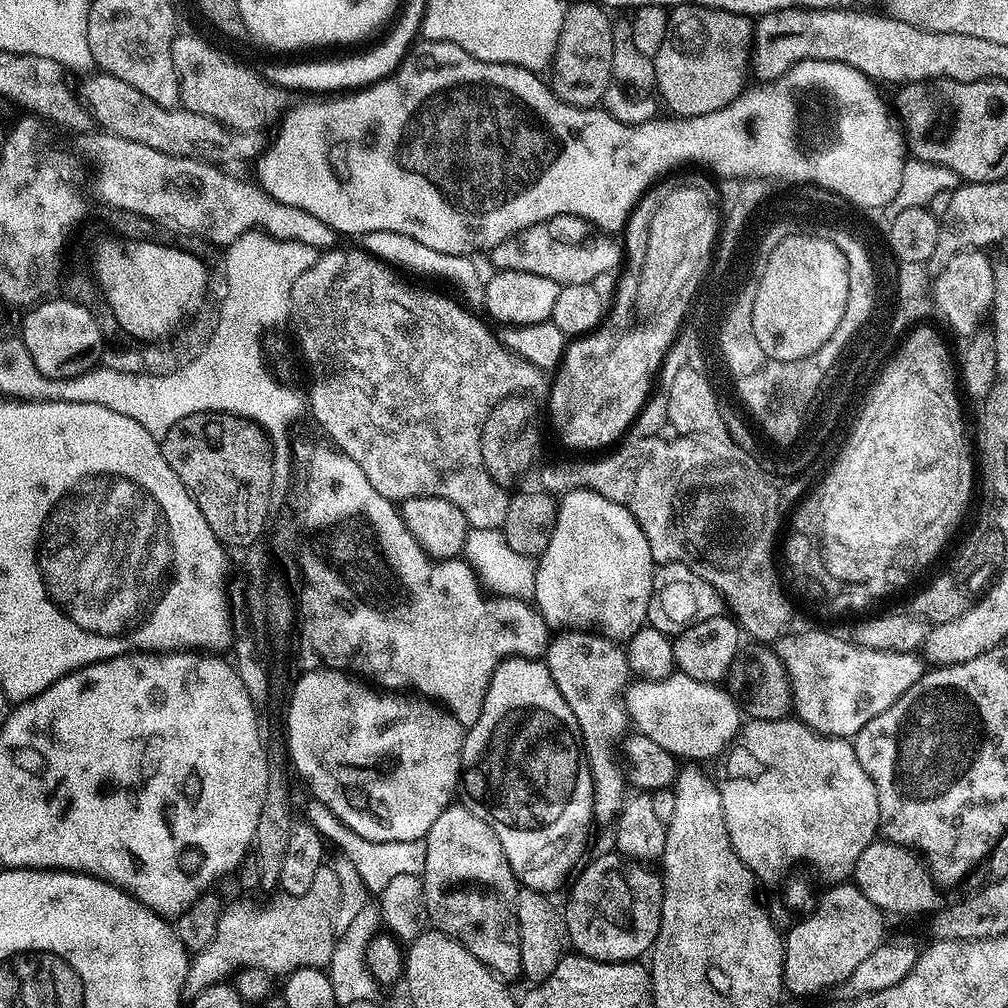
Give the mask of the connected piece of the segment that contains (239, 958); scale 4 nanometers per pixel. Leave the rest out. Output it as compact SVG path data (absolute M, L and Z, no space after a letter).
M321 866L318 874L314 874L314 886L301 896L276 894L272 904L259 904L256 900L240 900L223 909L217 932L208 948L191 957L188 974L182 989L185 997L191 998L210 986L227 981L241 968L260 968L263 972L287 974L300 968L327 969L331 962L332 951L335 950L337 935L332 932L332 917L339 904L338 874L334 874L331 866Z

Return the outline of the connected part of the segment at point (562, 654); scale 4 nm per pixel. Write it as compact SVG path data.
M564 630L553 635L548 641L546 663L550 674L554 678L554 686L566 698L566 706L574 714L580 731L580 743L584 746L584 757L588 759L592 784L596 788L595 819L600 822L608 822L619 813L621 805L626 799L626 774L625 771L612 758L612 742L625 733L624 727L629 727L628 713L622 705L622 691L629 683L628 657L625 649L615 640L608 640L594 632L582 632L579 630Z

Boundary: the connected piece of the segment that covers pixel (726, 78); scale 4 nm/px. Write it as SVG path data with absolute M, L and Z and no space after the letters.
M698 2L680 4L668 14L668 29L662 46L654 57L656 62L655 91L660 92L659 99L669 108L673 117L701 116L714 110L722 110L734 102L745 91L744 79L750 76L752 63L752 41L754 39L754 20L721 8L707 8Z

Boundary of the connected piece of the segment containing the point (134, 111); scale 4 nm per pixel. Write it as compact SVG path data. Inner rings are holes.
M92 74L85 80L88 81L84 84L82 98L87 111L91 119L97 120L109 136L126 138L130 142L142 142L142 146L154 146L154 150L162 150L162 154L207 160L217 166L227 165L228 148L236 160L255 161L265 151L266 140L264 144L259 131L230 134L229 129L214 118L199 116L183 106L163 108L158 102L146 98L142 90L134 90L130 82L122 82L122 78Z

